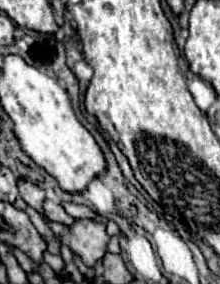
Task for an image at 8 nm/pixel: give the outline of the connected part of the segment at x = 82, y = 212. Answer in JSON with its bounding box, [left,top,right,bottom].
[65,204,108,224]

